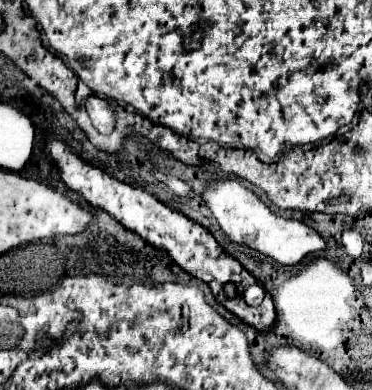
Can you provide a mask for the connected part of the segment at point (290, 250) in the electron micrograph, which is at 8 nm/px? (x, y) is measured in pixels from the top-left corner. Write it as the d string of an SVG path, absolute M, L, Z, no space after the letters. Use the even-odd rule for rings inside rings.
M218 179L206 183L202 191L204 203L210 207L212 215L220 223L222 231L234 241L248 245L250 249L256 249L272 259L276 259L282 265L296 265L304 255L320 251L326 247L324 239L308 225L296 219L286 219L274 215L250 189L242 187L234 179Z

